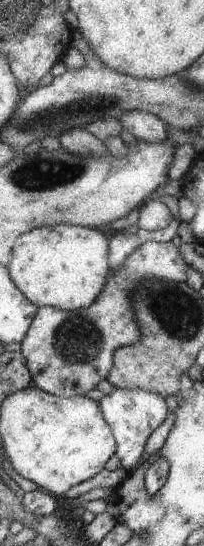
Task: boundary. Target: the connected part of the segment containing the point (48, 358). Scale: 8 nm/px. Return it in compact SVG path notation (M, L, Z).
M144 242L130 256L126 256L118 270L110 274L112 276L106 280L102 292L90 308L70 312L58 308L38 308L26 338L20 342L20 354L32 374L32 386L66 400L84 396L108 376L114 366L116 350L140 342L140 328L130 302L130 292L136 284L148 280L186 284L188 264L182 260L178 246L172 242Z

